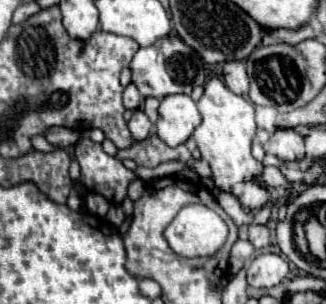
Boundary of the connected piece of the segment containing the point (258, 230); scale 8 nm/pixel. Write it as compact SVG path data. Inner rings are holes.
M251 225L251 229L249 229L249 241L251 241L257 249L265 249L265 247L271 243L267 225Z

